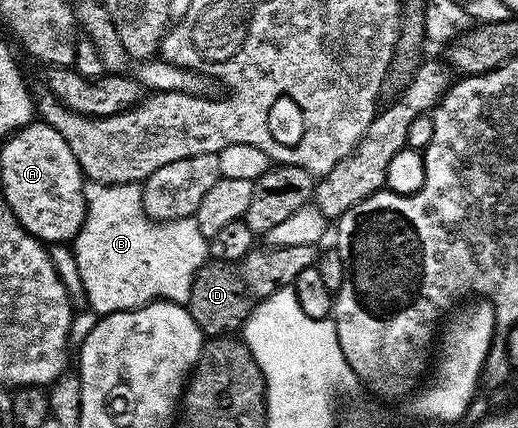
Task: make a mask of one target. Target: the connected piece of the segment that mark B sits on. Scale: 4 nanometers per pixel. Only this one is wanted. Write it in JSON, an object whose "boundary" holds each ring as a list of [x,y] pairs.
{"boundary":[[[87,182],[84,195],[86,217],[72,248],[89,308],[99,316],[108,316],[122,310],[140,309],[156,300],[187,304],[194,275],[209,260],[208,240],[199,230],[196,219],[193,216],[164,222],[150,219],[143,205],[143,186],[139,182],[114,186]]]}

